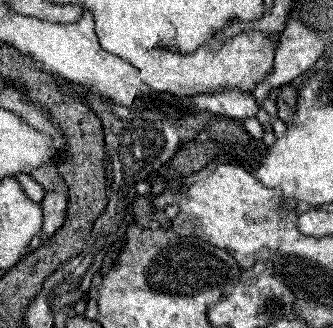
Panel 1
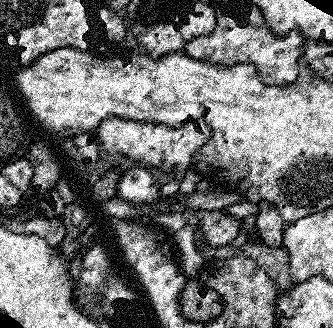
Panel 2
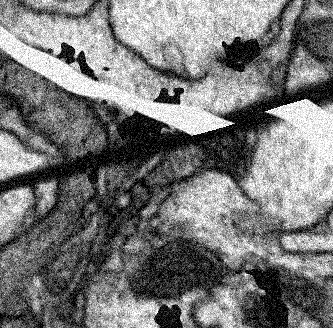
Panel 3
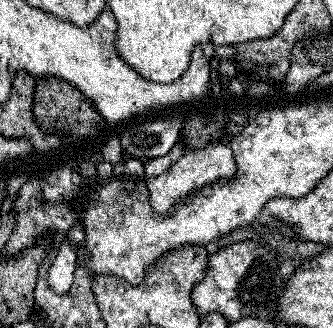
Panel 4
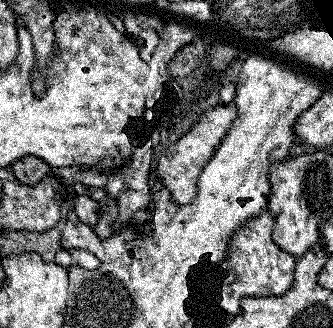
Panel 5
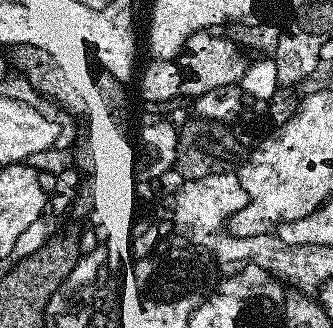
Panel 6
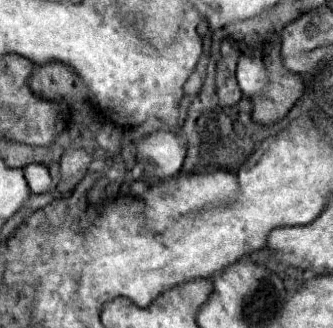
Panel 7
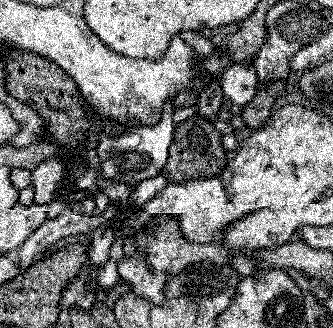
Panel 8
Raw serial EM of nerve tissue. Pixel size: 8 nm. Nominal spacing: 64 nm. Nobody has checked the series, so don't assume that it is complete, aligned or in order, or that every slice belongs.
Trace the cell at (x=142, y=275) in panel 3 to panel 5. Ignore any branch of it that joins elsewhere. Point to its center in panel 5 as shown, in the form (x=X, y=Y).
(x=255, y=266)

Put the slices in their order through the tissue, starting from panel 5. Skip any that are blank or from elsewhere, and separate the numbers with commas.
5, 2, 7, 4, 8, 6, 3, 1

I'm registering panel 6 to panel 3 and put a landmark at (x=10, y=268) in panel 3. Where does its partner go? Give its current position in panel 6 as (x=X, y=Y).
(x=21, y=289)

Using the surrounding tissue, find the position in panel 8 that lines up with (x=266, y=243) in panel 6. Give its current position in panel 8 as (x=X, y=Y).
(x=292, y=247)

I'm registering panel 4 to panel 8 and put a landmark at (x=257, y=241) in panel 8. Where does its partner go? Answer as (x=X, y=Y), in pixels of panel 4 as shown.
(x=231, y=213)

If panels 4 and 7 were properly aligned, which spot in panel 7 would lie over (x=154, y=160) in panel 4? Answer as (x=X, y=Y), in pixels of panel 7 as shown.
(x=160, y=182)

